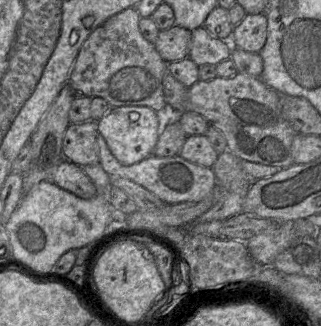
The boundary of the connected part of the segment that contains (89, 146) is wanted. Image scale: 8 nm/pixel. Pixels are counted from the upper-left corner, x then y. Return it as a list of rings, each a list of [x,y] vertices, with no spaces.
[[[97,121],[70,123],[63,138],[64,159],[80,167],[99,164],[98,133]]]

